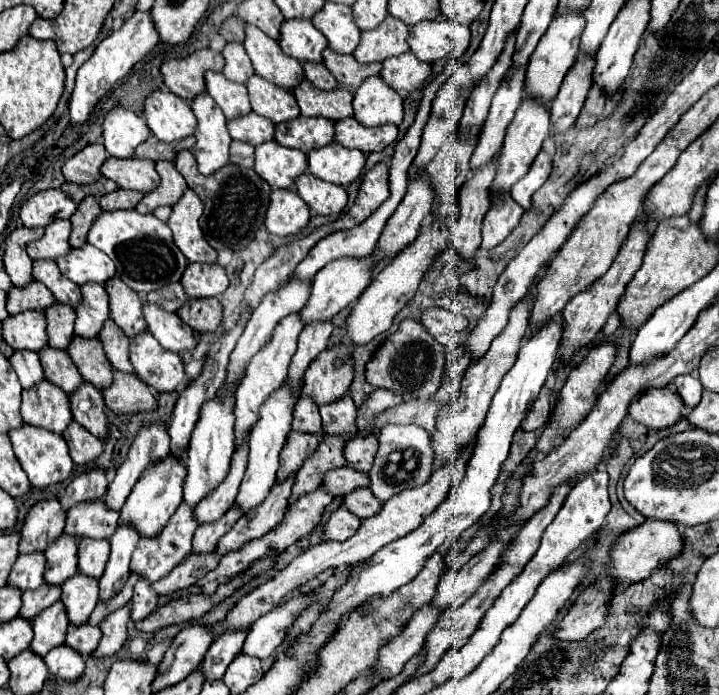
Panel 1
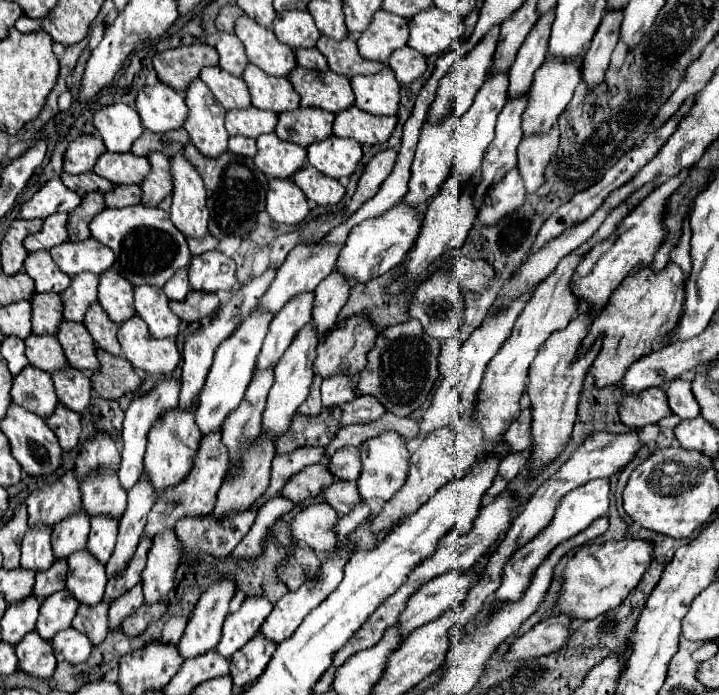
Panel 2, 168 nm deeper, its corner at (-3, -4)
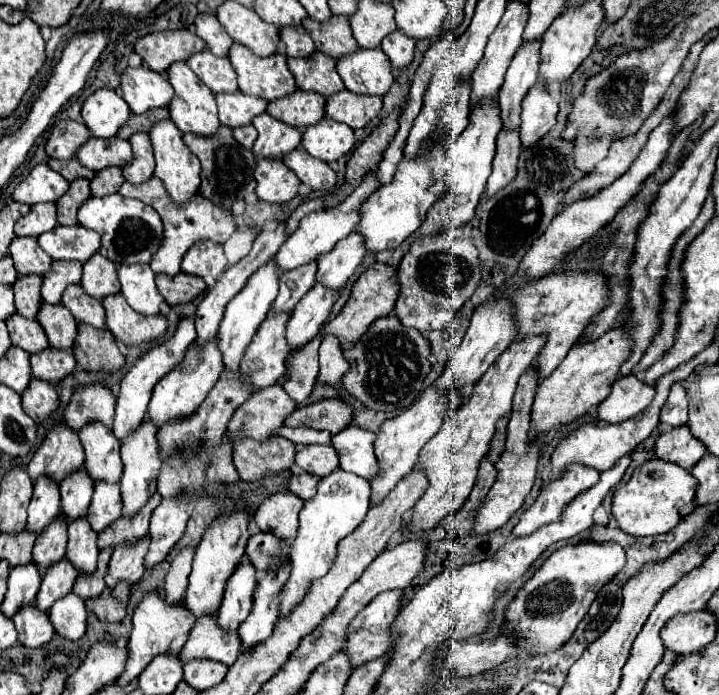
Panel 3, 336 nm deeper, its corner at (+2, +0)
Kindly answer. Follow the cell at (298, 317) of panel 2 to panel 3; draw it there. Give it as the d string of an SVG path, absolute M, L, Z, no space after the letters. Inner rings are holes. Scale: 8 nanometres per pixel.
M307 264L295 268L293 272L285 272L279 278L279 294L273 302L273 312L287 312L291 314L295 304L313 288L315 284L317 264Z

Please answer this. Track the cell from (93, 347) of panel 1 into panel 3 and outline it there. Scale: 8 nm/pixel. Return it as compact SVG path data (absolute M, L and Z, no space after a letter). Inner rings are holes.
M43 302L43 308L39 308L37 322L43 326L49 344L53 348L71 350L75 346L77 338L77 320L67 312L63 306L51 306Z

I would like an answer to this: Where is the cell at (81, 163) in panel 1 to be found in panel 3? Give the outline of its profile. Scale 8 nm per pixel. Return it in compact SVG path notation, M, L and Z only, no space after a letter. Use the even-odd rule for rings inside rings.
M61 120L49 140L47 140L47 154L49 158L55 160L71 160L77 150L89 140L89 128L83 122L75 122L75 120Z

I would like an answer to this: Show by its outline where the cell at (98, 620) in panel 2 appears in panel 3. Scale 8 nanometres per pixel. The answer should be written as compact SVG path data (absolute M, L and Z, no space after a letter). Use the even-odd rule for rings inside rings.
M111 548L107 550L101 550L99 552L99 564L97 564L97 572L93 576L77 576L77 582L73 586L73 592L83 598L85 602L87 600L93 600L95 596L101 596L103 590L107 588L105 586L105 574L107 574L107 564L111 560Z

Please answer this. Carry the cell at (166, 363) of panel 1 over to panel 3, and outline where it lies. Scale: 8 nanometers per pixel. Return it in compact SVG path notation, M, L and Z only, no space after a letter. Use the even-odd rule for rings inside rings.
M121 294L103 300L107 310L107 328L125 346L139 346L141 342L159 342L167 332L165 316L139 316Z

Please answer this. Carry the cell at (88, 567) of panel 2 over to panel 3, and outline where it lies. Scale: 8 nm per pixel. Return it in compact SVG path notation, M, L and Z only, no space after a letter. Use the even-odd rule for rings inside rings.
M85 518L71 522L65 558L75 566L79 574L91 576L91 572L97 568L97 554L97 534L91 530L89 522Z

